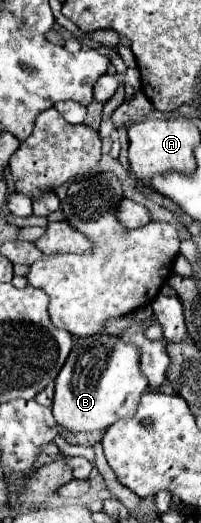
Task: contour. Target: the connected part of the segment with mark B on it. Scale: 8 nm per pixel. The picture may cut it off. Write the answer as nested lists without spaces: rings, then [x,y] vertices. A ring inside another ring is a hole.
[[[99,333],[77,339],[55,379],[53,415],[57,423],[69,431],[97,431],[107,429],[113,421],[131,417],[137,409],[139,397],[149,387],[141,373],[139,359],[139,347],[115,335]]]

